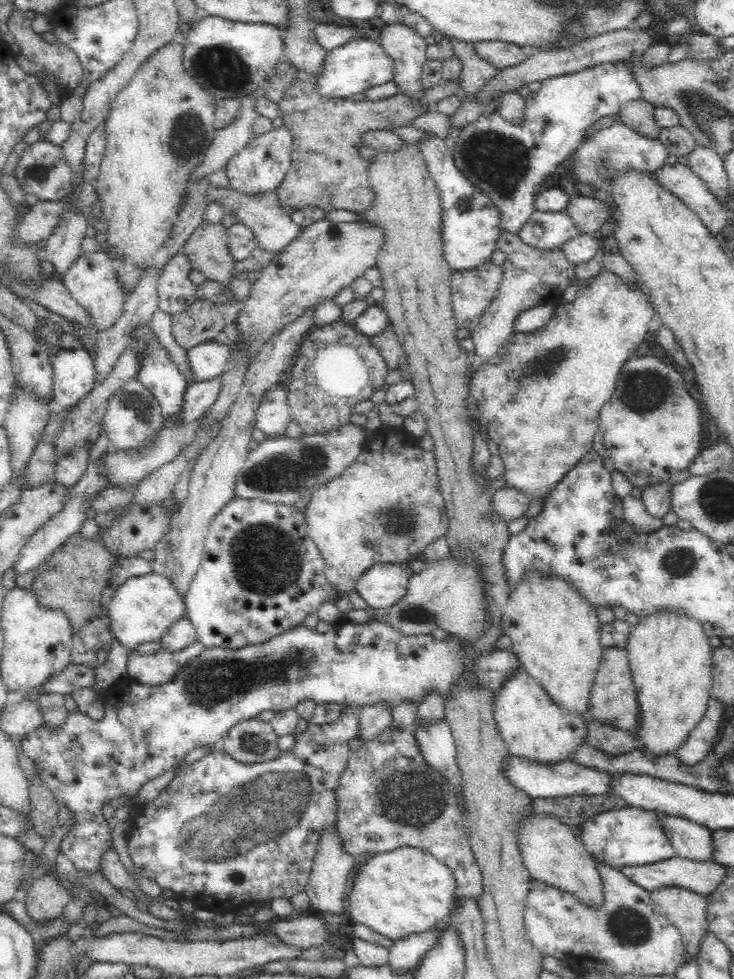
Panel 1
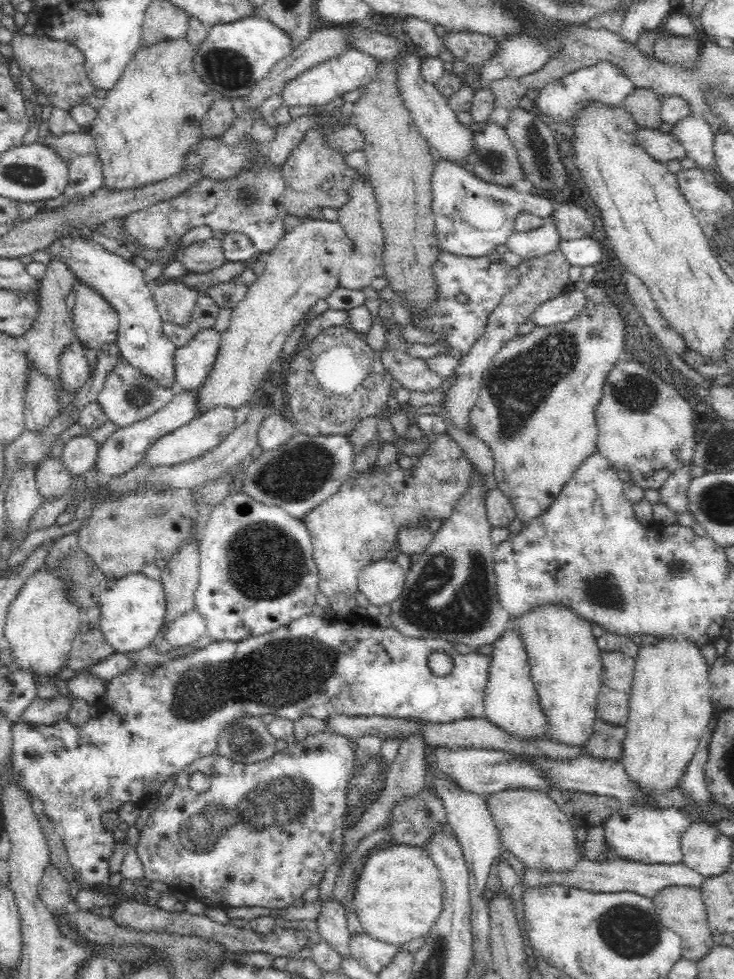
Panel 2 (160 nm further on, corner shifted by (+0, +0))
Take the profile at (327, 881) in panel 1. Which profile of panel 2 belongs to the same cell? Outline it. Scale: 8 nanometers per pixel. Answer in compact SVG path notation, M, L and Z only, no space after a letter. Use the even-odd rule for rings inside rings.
M328 899L320 909L313 926L324 940L342 959L351 956L351 933L346 920L346 910L340 902Z

